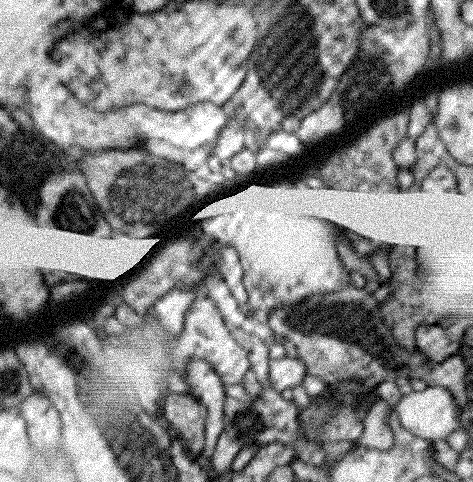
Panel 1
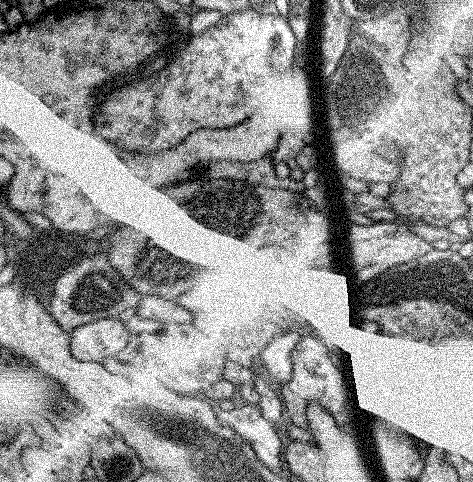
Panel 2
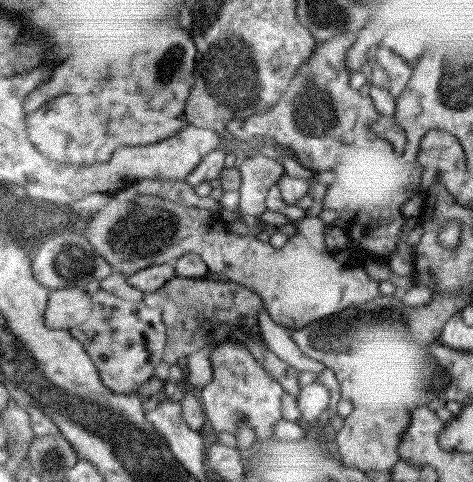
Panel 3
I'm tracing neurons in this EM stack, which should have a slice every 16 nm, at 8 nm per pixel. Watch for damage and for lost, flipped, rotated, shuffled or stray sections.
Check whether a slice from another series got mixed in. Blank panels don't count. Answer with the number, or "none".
none

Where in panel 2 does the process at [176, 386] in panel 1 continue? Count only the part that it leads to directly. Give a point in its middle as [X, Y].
[296, 434]

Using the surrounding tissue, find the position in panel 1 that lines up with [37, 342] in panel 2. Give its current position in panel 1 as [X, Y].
[19, 290]

